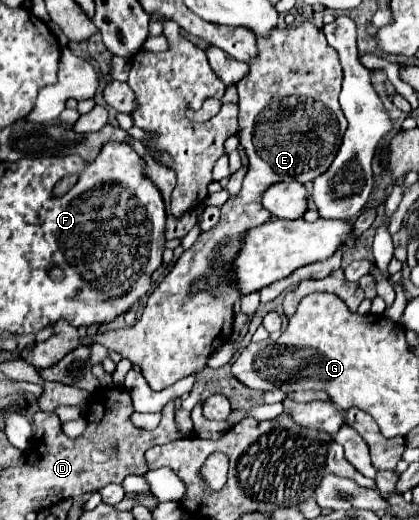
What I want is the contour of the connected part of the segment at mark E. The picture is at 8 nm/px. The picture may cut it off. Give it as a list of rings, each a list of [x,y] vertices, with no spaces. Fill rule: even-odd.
[[[309,21],[299,27],[275,29],[269,37],[257,39],[257,47],[259,57],[249,63],[251,73],[237,83],[239,137],[249,159],[241,193],[225,201],[219,223],[211,231],[201,233],[195,245],[181,255],[163,283],[149,295],[147,307],[133,327],[81,339],[77,327],[59,321],[53,325],[53,335],[47,341],[21,351],[21,359],[33,365],[35,371],[59,363],[59,359],[75,347],[101,343],[137,365],[149,387],[161,391],[201,371],[207,357],[229,341],[233,333],[233,305],[239,299],[239,291],[229,281],[227,265],[231,265],[231,259],[239,251],[243,231],[271,219],[271,213],[261,205],[263,191],[267,191],[271,183],[309,183],[323,175],[323,171],[331,167],[347,129],[347,119],[337,101],[343,79],[339,57],[321,29]],[[199,277],[205,277],[213,285],[215,295],[211,291],[201,291],[199,295],[189,293],[191,283]]]

